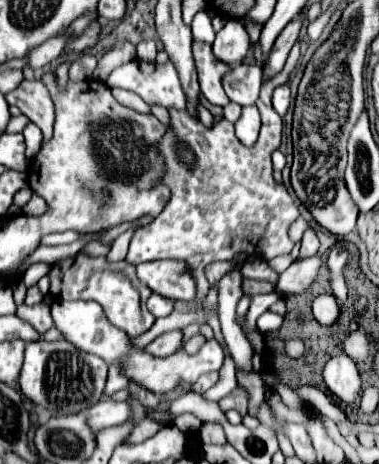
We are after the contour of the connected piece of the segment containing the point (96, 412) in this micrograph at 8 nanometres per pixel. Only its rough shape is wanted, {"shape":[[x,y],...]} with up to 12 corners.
{"shape":[[99,400],[87,410],[95,434],[131,418],[127,402]]}

